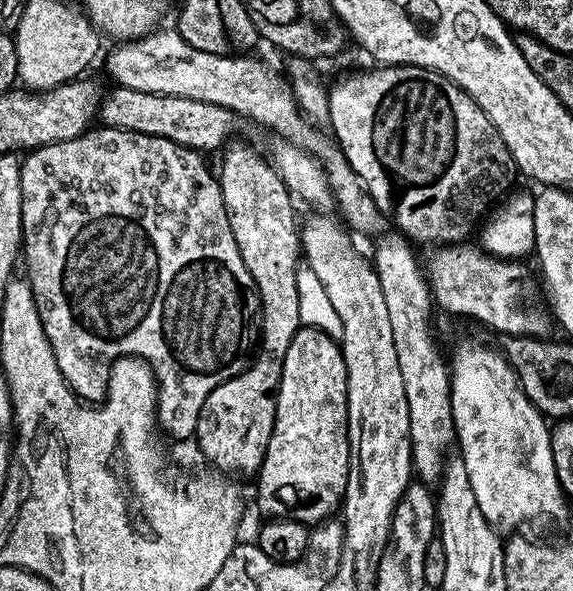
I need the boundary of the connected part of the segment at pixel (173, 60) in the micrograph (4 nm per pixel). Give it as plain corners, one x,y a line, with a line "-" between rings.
156,29
144,39
120,42
107,59
107,71
121,87
137,89
141,93
157,93
173,97
189,97
209,105
221,105
234,111
236,116
252,119
268,127
280,139
287,139
312,153
318,152
320,133
307,123
295,103
291,84
282,74
274,75
255,57
235,57
230,54
201,53
193,49
179,35
178,30

